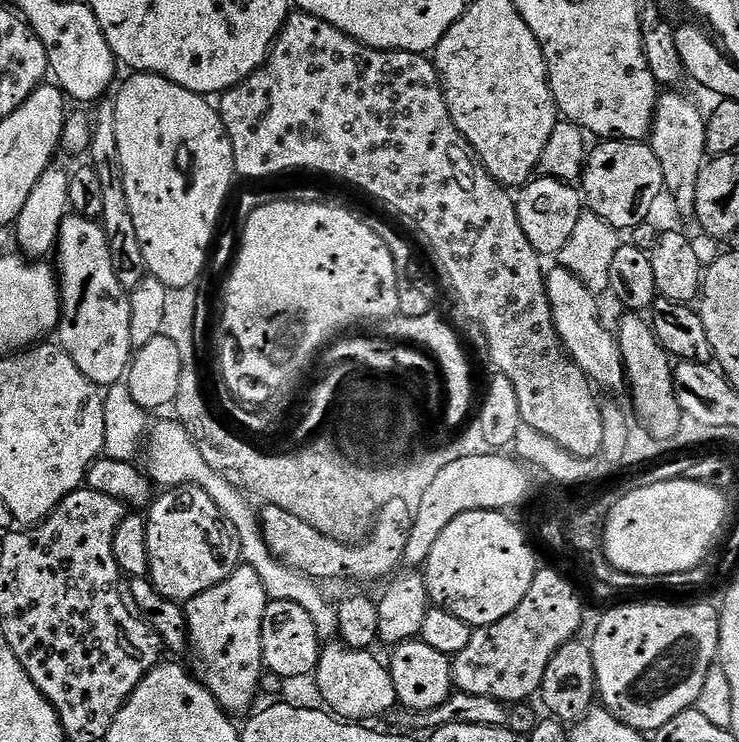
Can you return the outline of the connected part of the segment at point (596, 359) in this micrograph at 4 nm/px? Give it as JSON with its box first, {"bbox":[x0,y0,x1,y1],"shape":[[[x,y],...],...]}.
{"bbox":[544,266,626,392],"shape":[[[561,266],[554,267],[547,273],[544,286],[548,291],[550,310],[554,326],[560,335],[572,361],[588,375],[597,389],[609,388],[616,392],[626,384],[624,363],[620,348],[616,345],[615,335],[599,320],[598,296],[579,280],[570,270]]]}

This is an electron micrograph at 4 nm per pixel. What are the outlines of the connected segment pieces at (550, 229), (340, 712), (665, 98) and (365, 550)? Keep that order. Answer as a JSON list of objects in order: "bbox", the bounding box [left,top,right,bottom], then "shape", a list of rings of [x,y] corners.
[{"bbox":[515,176,586,258],"shape":[[[549,176],[529,180],[519,189],[515,202],[518,222],[522,222],[522,234],[530,238],[530,246],[534,246],[534,250],[544,258],[555,257],[566,246],[579,216],[586,211],[579,187],[567,180],[555,180]]]},{"bbox":[314,642,397,722],"shape":[[[328,642],[321,647],[314,681],[324,699],[323,707],[333,716],[349,722],[376,722],[372,720],[397,707],[394,682],[385,661],[372,654],[363,648],[350,648],[343,642]]]},{"bbox":[648,90,708,218],"shape":[[[666,90],[657,97],[648,142],[661,163],[665,191],[672,196],[680,216],[690,218],[696,213],[698,175],[708,158],[705,150],[706,118],[694,101],[679,92]]]},{"bbox":[262,498,414,582],"shape":[[[404,498],[386,502],[376,515],[367,540],[358,544],[343,544],[337,540],[327,540],[314,526],[306,526],[302,518],[294,518],[286,510],[273,504],[264,504],[262,531],[269,552],[288,568],[295,568],[304,576],[311,576],[317,582],[324,580],[380,580],[391,577],[401,567],[404,551],[414,527],[414,516],[408,512]]]}]

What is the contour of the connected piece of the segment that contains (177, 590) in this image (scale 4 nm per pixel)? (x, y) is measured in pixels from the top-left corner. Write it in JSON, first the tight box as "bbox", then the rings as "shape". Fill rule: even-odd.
{"bbox":[146,484,242,602],"shape":[[[193,484],[165,488],[146,508],[146,550],[149,554],[147,579],[166,598],[177,602],[193,600],[198,594],[218,586],[242,564],[240,539],[234,522],[227,520],[210,499],[210,494]]]}

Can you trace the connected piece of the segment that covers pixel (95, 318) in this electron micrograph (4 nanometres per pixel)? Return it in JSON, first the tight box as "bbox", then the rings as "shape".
{"bbox":[54,214,134,390],"shape":[[[75,214],[65,216],[60,227],[60,237],[56,240],[54,268],[58,273],[60,290],[60,322],[58,325],[58,343],[74,358],[78,370],[90,378],[101,389],[107,390],[113,384],[119,384],[127,377],[128,365],[132,363],[134,349],[130,338],[130,302],[128,292],[118,282],[114,262],[110,262],[110,246],[104,233],[104,225],[82,218]]]}

